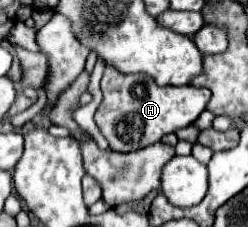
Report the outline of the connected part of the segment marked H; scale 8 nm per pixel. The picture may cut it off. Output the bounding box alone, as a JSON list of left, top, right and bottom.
[94,66,210,152]

